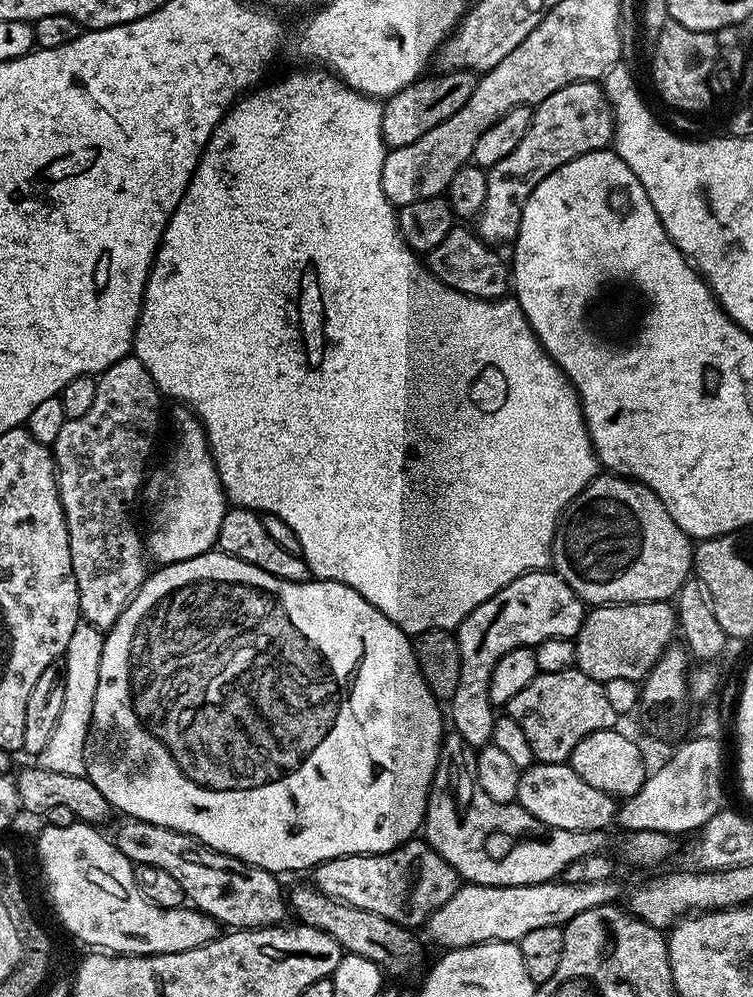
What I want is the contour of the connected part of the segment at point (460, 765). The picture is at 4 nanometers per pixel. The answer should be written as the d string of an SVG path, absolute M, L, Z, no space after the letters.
M449 731L440 745L440 757L424 811L423 839L440 855L444 863L456 871L457 877L474 884L490 884L499 888L515 884L546 884L555 881L568 864L586 855L603 853L608 848L607 831L571 832L561 828L548 828L538 822L534 814L515 802L494 802L494 798L490 798L490 794L486 794L482 786L478 786L475 762L476 752L473 748L456 731Z

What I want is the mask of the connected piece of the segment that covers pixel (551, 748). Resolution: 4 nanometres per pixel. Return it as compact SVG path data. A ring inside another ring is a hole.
M575 666L561 672L540 672L508 701L506 712L510 717L522 718L519 721L521 729L535 759L541 764L571 761L574 746L578 746L581 738L587 736L593 727L592 716L616 716L614 706L610 706L606 698L603 683L590 678Z

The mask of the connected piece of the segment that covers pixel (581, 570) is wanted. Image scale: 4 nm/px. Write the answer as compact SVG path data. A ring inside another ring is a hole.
M600 474L589 480L583 492L572 501L566 515L559 521L556 534L552 538L551 567L554 569L556 575L562 577L576 591L576 595L580 597L581 601L588 606L599 606L601 604L644 604L648 600L671 601L676 593L679 592L681 586L684 585L684 581L689 579L690 573L693 571L693 541L676 525L674 518L670 518L666 506L656 497L655 492L651 488L645 486L643 483L633 482L631 479L619 474L604 475L608 476Z

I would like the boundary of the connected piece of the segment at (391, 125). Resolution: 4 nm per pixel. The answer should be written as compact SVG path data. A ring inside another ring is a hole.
M440 72L436 76L427 75L415 80L410 86L398 90L398 94L387 97L383 101L382 138L389 149L410 146L410 142L418 142L422 134L430 134L438 122L446 122L450 114L458 114L470 94L474 94L478 76L475 72Z

